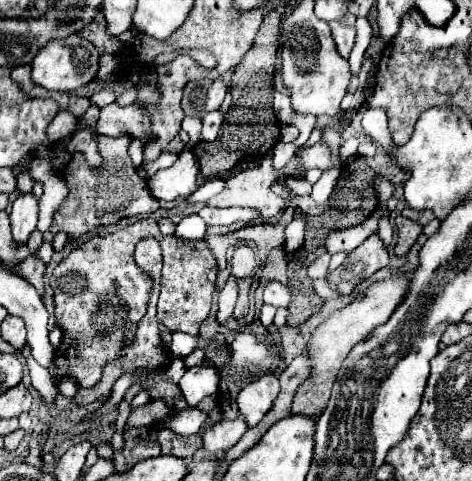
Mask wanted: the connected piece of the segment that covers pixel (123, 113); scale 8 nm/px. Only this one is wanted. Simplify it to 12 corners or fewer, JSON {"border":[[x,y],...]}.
{"border":[[110,103],[100,109],[96,131],[124,135],[144,145],[152,137],[142,105]]}

